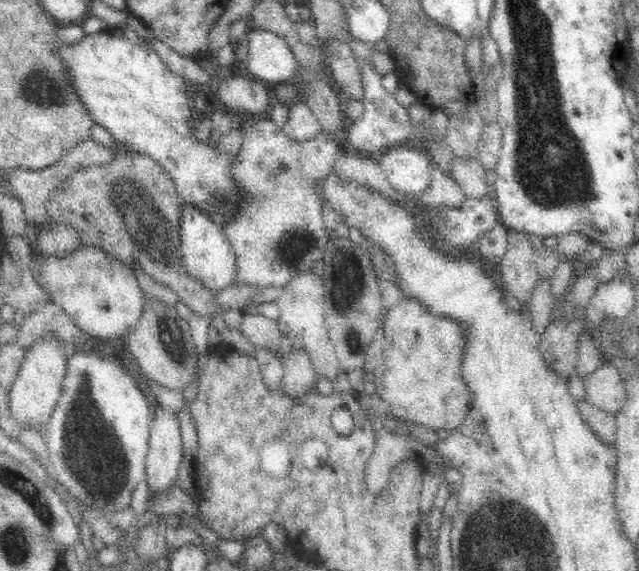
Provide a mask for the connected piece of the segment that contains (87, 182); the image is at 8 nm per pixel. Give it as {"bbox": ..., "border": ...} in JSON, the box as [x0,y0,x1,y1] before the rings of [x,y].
{"bbox":[48,153,227,315],"border":[[[117,153],[111,164],[79,170],[67,180],[67,190],[57,190],[49,204],[48,223],[68,222],[80,231],[82,244],[99,245],[107,254],[127,264],[136,258],[158,281],[169,285],[198,315],[227,313],[218,308],[201,281],[185,274],[179,262],[179,195],[173,177],[147,155]]]}

